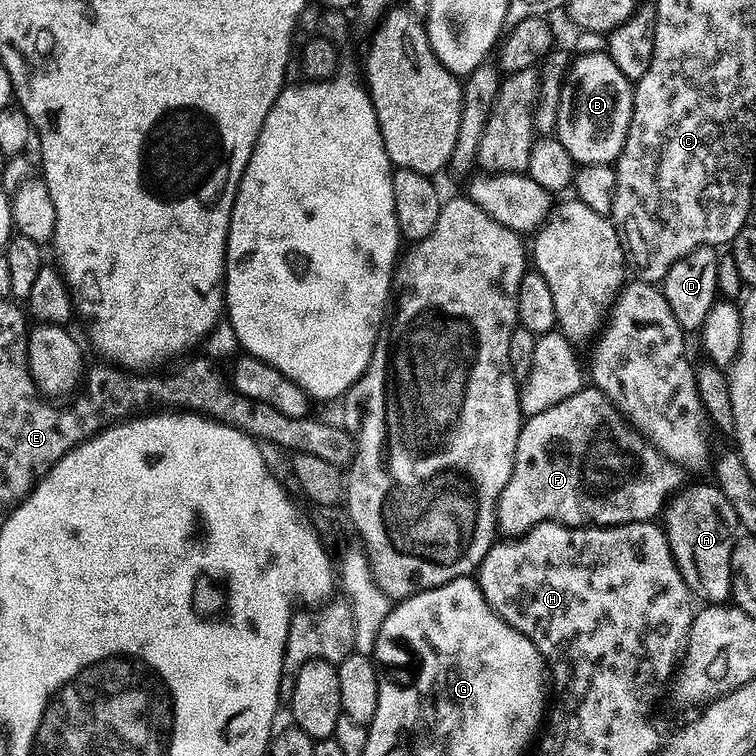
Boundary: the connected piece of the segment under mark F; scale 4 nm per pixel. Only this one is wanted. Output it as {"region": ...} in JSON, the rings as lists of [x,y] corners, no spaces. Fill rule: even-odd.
{"region":[[[585,386],[578,394],[558,402],[558,406],[550,406],[550,410],[542,410],[542,414],[534,414],[527,417],[520,425],[518,434],[518,446],[514,450],[514,466],[506,486],[496,503],[496,522],[501,533],[509,537],[516,538],[528,532],[535,524],[545,522],[555,522],[566,524],[570,528],[588,526],[611,526],[614,524],[639,524],[641,522],[652,522],[663,513],[667,503],[678,492],[681,491],[685,483],[685,470],[675,460],[669,456],[658,458],[650,452],[650,466],[642,470],[642,474],[636,478],[634,486],[600,486],[600,470],[588,470],[588,486],[590,486],[590,496],[586,498],[584,490],[578,490],[582,486],[584,478],[584,436],[590,434],[590,426],[604,416],[606,406],[604,400],[608,396],[595,386]]]}

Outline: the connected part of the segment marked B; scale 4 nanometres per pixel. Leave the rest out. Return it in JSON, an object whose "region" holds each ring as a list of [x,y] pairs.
{"region":[[[607,51],[588,52],[585,56],[577,55],[572,61],[572,66],[568,70],[567,76],[564,78],[563,84],[560,86],[560,104],[556,107],[556,118],[554,121],[555,139],[562,142],[562,146],[566,146],[566,150],[570,150],[570,154],[575,158],[577,165],[585,164],[610,164],[615,165],[616,159],[622,154],[622,146],[626,142],[626,134],[630,130],[630,122],[632,121],[632,94],[634,91],[633,81],[626,78],[626,74],[622,74],[622,70],[618,70],[618,66],[614,66],[614,62],[608,57]]]}

